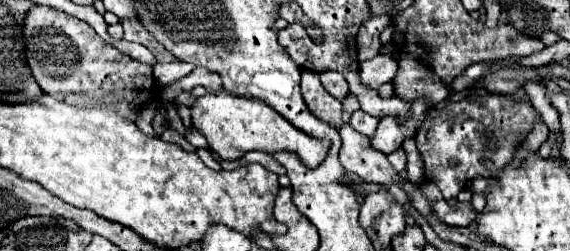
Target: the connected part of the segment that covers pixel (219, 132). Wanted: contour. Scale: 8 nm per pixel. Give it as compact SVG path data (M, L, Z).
M227 91L207 93L205 97L199 97L191 107L191 117L193 127L197 127L207 137L211 151L215 151L223 161L241 159L249 151L291 151L301 157L301 163L305 163L305 167L315 169L315 165L321 165L321 159L325 159L329 153L329 139L309 137L307 133L301 133L299 129L289 125L289 121L269 109L263 101L235 97Z

